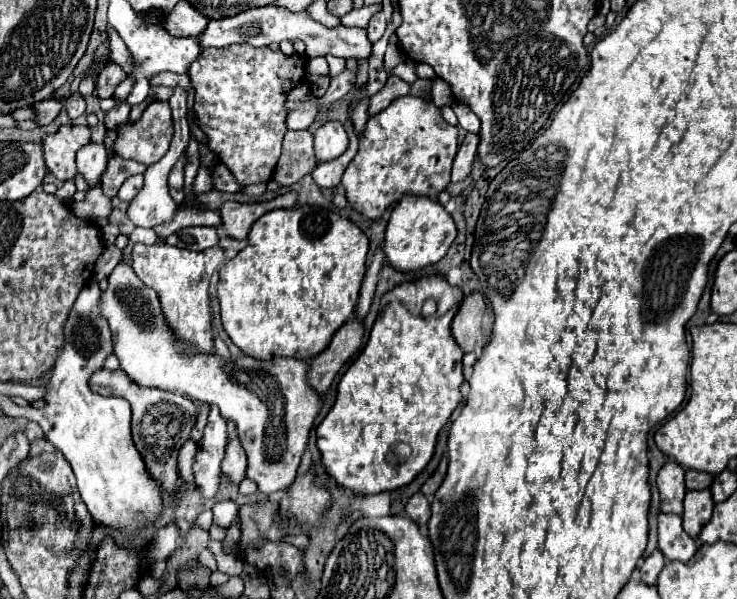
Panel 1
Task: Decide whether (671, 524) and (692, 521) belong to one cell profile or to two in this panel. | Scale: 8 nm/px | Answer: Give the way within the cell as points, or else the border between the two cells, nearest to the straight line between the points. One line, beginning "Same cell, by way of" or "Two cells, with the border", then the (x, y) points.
Two cells, with the border (681, 516), (682, 526), (685, 530), (685, 533), (687, 533), (689, 537), (692, 537), (693, 539), (697, 540)

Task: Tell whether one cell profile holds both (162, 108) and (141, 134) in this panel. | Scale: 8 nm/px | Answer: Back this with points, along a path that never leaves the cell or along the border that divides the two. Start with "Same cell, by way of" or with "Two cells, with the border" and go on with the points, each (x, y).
Same cell, by way of (152, 112)

